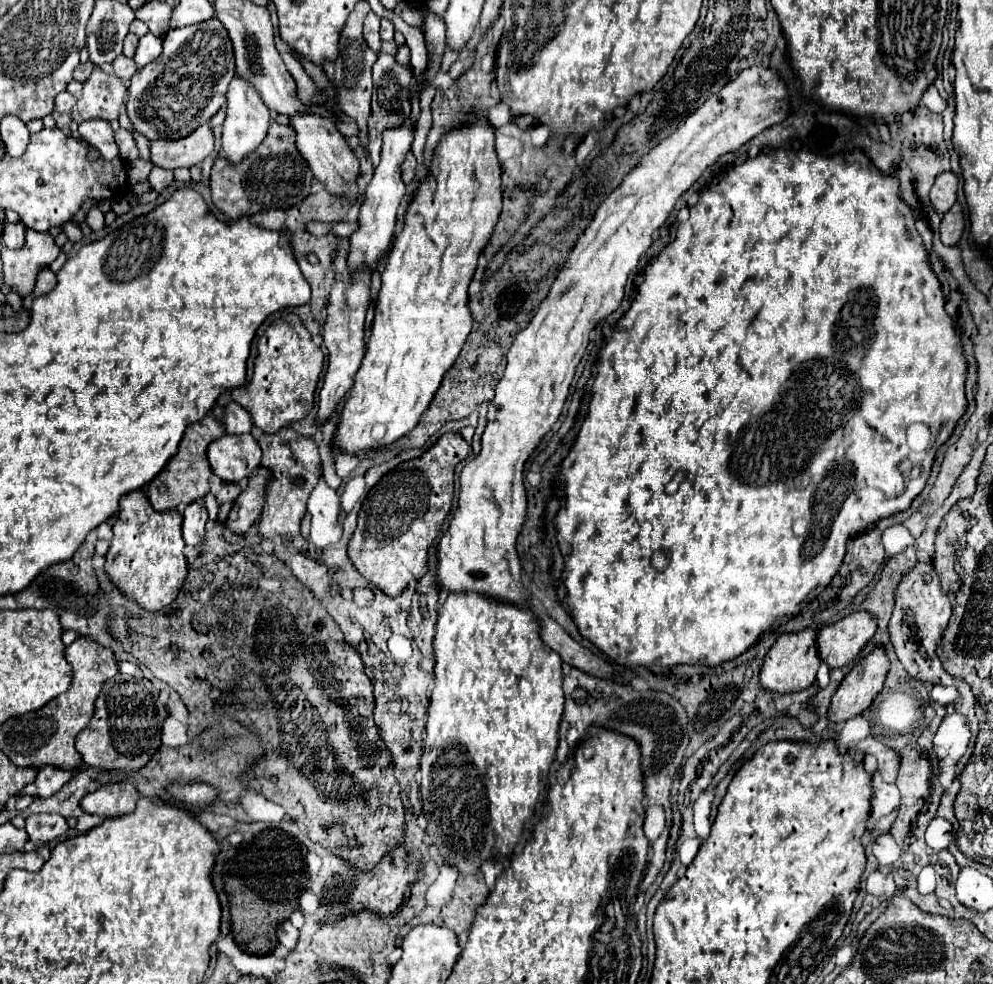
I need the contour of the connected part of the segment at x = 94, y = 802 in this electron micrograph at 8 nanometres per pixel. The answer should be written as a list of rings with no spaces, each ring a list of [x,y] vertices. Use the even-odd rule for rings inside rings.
[[[107,783],[105,787],[99,787],[97,791],[85,795],[85,799],[81,799],[81,809],[85,813],[101,817],[121,817],[135,811],[137,799],[139,791],[131,783]]]

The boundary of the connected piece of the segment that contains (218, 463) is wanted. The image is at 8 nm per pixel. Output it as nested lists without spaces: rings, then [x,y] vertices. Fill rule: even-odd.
[[[251,433],[223,435],[213,443],[209,443],[207,453],[213,473],[229,483],[245,479],[247,469],[251,475],[261,463],[261,447]],[[247,457],[249,457],[249,465],[247,465]]]

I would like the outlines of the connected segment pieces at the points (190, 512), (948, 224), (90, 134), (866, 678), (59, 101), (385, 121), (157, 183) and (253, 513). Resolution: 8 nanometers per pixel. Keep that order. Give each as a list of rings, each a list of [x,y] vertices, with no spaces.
[[[203,501],[189,503],[183,511],[183,539],[187,545],[199,545],[205,535],[207,507]]]
[[[955,203],[951,207],[949,213],[943,215],[941,219],[941,227],[939,227],[939,235],[941,235],[941,243],[943,245],[955,245],[961,239],[963,233],[963,213],[961,213],[961,205]]]
[[[87,119],[79,125],[79,133],[85,141],[89,141],[105,159],[113,159],[119,155],[117,143],[113,139],[111,123],[105,119]]]
[[[881,647],[861,659],[851,673],[845,675],[839,689],[831,697],[827,719],[831,723],[843,723],[845,719],[863,713],[871,705],[873,697],[883,689],[887,669],[889,659]]]
[[[63,91],[63,93],[59,93],[57,97],[55,97],[55,109],[57,111],[61,111],[61,113],[69,113],[71,109],[73,109],[73,103],[77,101],[77,97],[75,95],[71,95],[71,93],[67,93],[67,91]]]
[[[379,53],[375,65],[373,65],[373,97],[371,97],[371,119],[369,119],[369,157],[373,165],[381,159],[381,133],[391,127],[399,127],[403,119],[411,113],[411,101],[409,101],[409,83],[411,83],[411,69],[407,65],[399,65],[393,55]]]
[[[153,167],[151,175],[149,175],[149,183],[155,191],[163,191],[165,187],[169,187],[173,183],[173,171],[171,169],[161,169],[161,167]]]
[[[259,467],[255,471],[255,475],[249,477],[247,487],[235,499],[235,503],[229,511],[229,517],[225,521],[225,525],[231,531],[243,535],[259,519],[263,503],[265,503],[265,487],[269,483],[269,475],[271,475],[271,469]]]

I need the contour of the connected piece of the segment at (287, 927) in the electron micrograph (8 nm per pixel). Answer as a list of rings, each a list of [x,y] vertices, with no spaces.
[[[285,919],[285,921],[281,921],[281,923],[277,925],[277,939],[279,939],[279,943],[283,943],[287,949],[295,949],[297,937],[299,937],[299,929],[295,929],[289,919]]]

